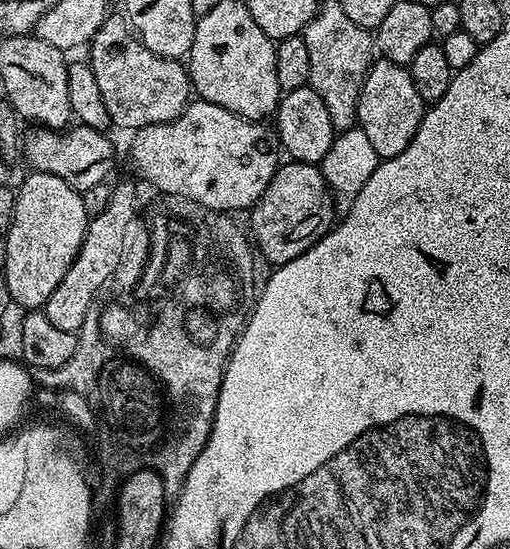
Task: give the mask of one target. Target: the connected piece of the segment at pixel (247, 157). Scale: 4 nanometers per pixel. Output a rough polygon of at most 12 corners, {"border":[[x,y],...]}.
{"border":[[200,98],[138,128],[131,167],[163,195],[247,211],[277,136]]}

